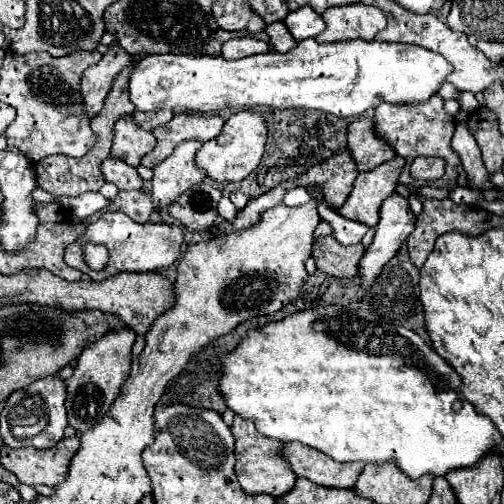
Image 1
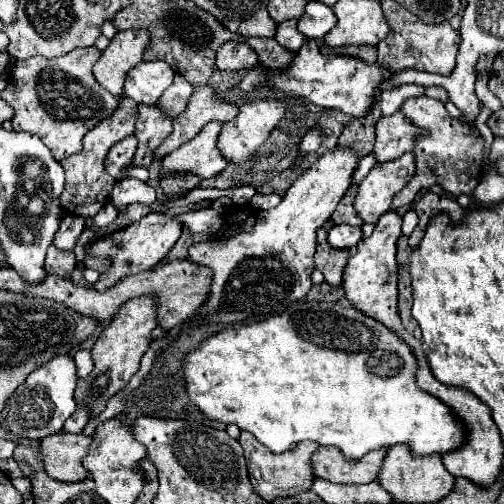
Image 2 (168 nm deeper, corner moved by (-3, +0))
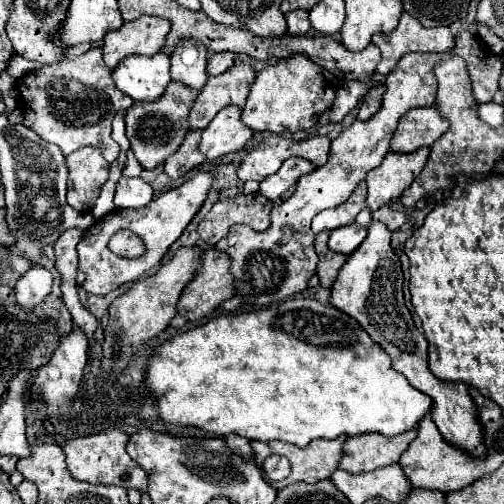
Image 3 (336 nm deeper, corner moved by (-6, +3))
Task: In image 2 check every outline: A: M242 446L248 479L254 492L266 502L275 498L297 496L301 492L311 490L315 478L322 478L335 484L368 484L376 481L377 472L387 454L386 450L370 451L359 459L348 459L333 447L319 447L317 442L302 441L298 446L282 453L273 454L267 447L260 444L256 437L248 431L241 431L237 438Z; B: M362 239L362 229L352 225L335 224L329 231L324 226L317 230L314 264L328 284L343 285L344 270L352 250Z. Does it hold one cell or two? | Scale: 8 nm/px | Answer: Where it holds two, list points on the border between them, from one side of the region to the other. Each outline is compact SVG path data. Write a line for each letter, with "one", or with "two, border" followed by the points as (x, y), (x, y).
A: two, border (318, 446), (317, 450), (310, 457), (311, 472), (315, 477)
B: two, border (329, 231), (326, 239), (334, 247), (344, 247), (351, 250)

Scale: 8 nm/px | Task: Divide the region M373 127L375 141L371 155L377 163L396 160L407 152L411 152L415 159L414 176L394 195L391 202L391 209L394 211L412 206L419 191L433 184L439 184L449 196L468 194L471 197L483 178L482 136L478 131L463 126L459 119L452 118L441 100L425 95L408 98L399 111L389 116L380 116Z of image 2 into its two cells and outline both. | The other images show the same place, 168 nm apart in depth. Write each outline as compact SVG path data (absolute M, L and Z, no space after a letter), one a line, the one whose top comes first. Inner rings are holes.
M429 96L408 98L399 108L399 112L422 133L415 140L411 150L415 159L414 176L394 195L391 209L396 211L404 206L412 206L419 191L433 184L439 184L449 196L468 194L471 197L484 175L482 172L484 146L480 133L463 126L459 119L448 114L441 100Z
M399 111L389 116L380 116L380 119L375 120L373 127L375 141L371 155L377 163L396 160L402 154L411 152L415 140L422 133Z

